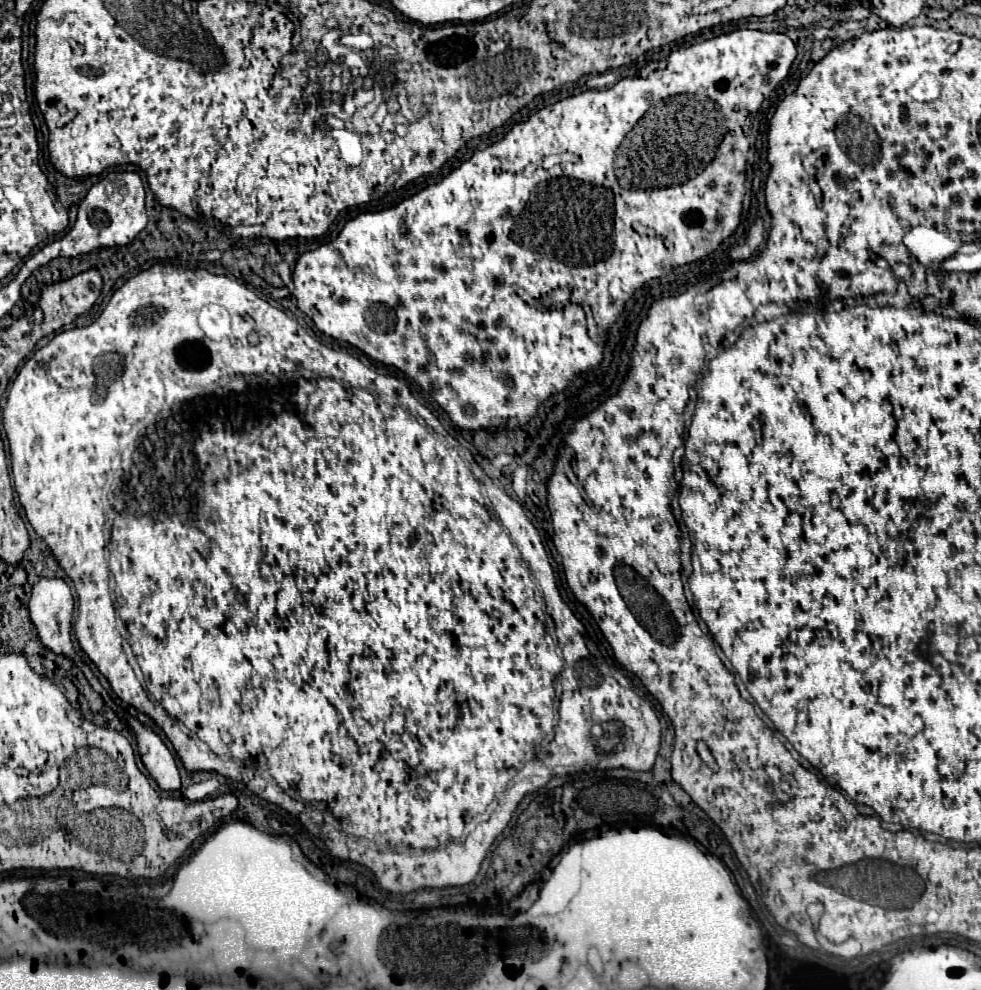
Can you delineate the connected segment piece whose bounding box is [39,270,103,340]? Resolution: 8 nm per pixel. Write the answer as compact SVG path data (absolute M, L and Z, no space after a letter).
M87 270L65 282L45 286L39 298L39 308L43 312L43 322L39 324L39 340L59 332L77 316L91 310L101 290L103 282L97 270Z

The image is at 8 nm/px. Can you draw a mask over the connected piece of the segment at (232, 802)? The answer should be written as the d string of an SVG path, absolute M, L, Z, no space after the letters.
M223 794L223 796L217 796L217 798L221 798L221 818L235 812L237 806L239 806L239 802L237 802L237 798L233 794Z

